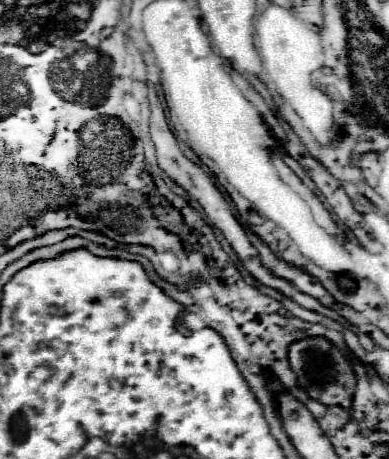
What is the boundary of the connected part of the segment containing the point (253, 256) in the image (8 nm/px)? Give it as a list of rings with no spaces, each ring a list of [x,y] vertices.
[[[150,85],[150,111],[152,111],[152,115],[150,115],[150,135],[152,135],[152,141],[154,141],[154,147],[156,147],[156,157],[158,157],[160,169],[164,169],[166,175],[168,175],[172,181],[176,181],[184,191],[188,191],[190,197],[194,197],[194,199],[200,201],[200,205],[204,207],[206,215],[210,217],[210,221],[224,233],[224,237],[228,239],[228,243],[234,247],[234,251],[236,251],[236,255],[240,257],[240,261],[244,263],[246,271],[248,271],[250,275],[254,275],[260,283],[264,283],[264,285],[268,285],[268,287],[274,287],[274,289],[278,289],[282,295],[294,299],[298,305],[302,305],[302,307],[306,307],[306,309],[312,309],[312,311],[318,311],[318,313],[322,313],[322,315],[326,315],[326,317],[330,317],[330,319],[334,319],[334,321],[338,321],[338,323],[350,327],[350,323],[348,323],[342,315],[338,315],[338,313],[332,311],[330,307],[324,307],[324,305],[322,305],[318,299],[314,299],[312,295],[306,295],[306,293],[302,293],[300,289],[296,289],[296,285],[294,285],[292,281],[282,279],[282,277],[276,277],[268,267],[262,265],[256,247],[250,243],[250,239],[246,237],[246,231],[242,229],[242,225],[238,223],[238,219],[232,215],[232,211],[230,211],[230,207],[228,207],[224,195],[218,191],[218,187],[212,183],[212,179],[210,179],[196,163],[192,163],[188,157],[184,157],[184,153],[178,149],[176,137],[172,135],[172,131],[170,131],[170,127],[168,127],[168,123],[166,123],[166,115],[164,115],[164,109],[162,109],[162,105],[160,105],[160,99],[158,99],[158,95],[156,95],[154,85]]]

